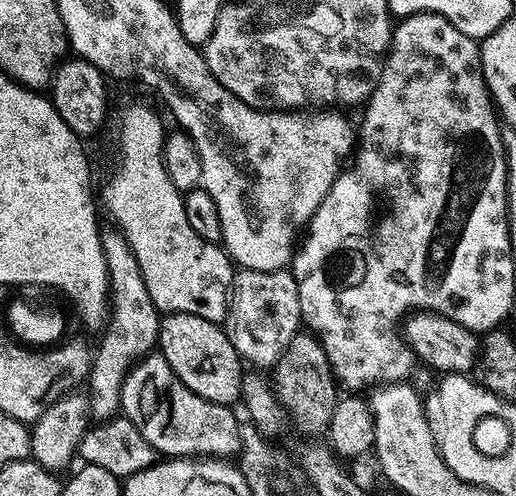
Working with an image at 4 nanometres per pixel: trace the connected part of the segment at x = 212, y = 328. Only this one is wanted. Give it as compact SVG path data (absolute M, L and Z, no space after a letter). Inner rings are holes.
M164 314L160 320L158 350L190 392L223 406L241 401L240 389L246 370L223 325L202 320L202 316Z

